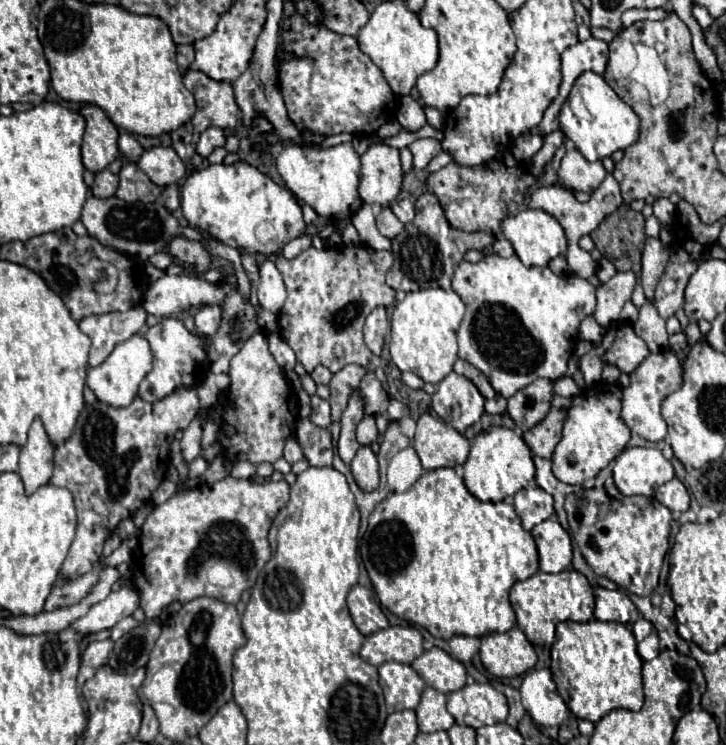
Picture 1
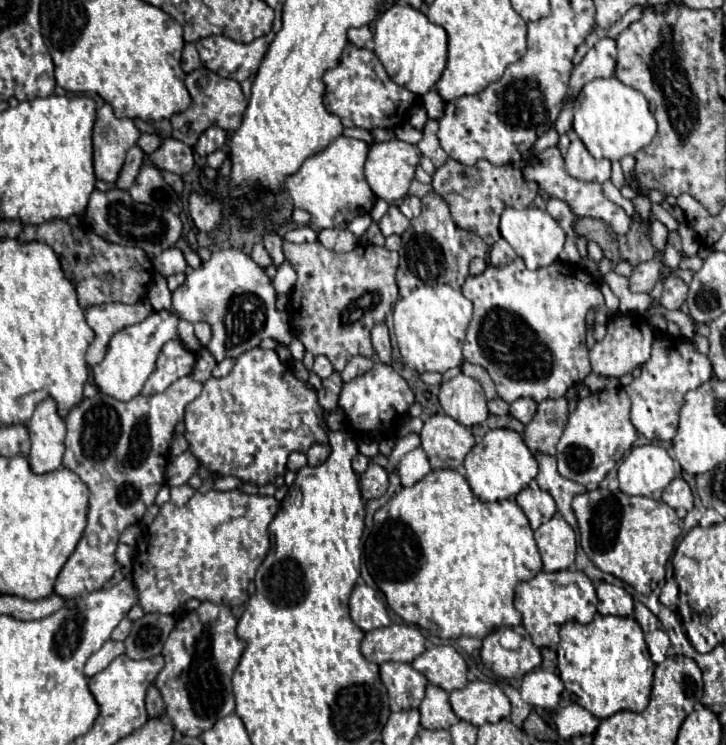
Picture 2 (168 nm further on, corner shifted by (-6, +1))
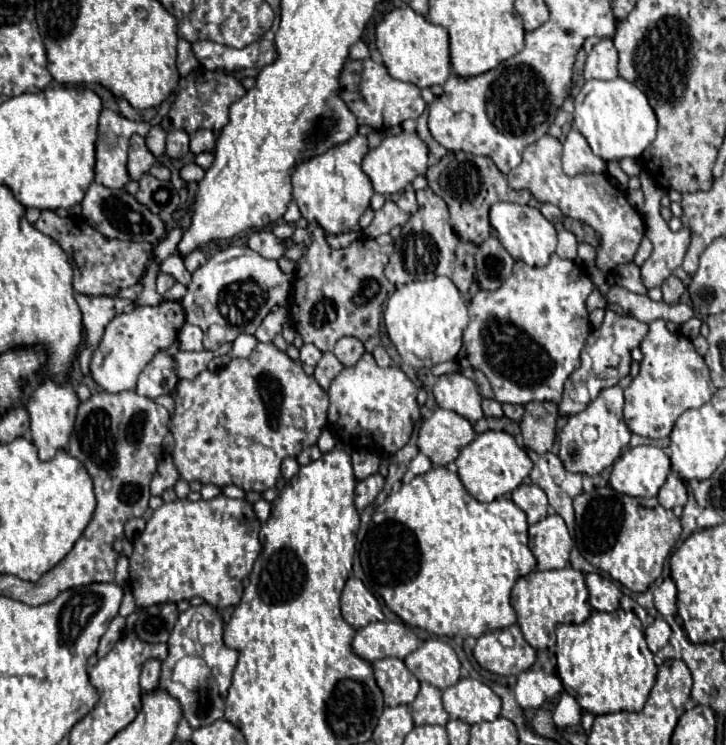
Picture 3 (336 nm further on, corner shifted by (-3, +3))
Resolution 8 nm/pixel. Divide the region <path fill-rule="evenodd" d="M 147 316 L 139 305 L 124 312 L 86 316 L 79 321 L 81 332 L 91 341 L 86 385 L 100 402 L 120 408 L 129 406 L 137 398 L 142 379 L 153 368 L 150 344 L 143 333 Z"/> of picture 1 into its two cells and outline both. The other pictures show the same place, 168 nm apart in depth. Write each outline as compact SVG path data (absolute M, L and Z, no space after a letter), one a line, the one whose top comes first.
M139 305L124 312L113 311L82 318L80 330L91 341L88 367L102 364L119 342L143 333L147 316L146 310Z
M144 333L134 334L128 340L119 342L102 364L88 367L86 385L94 392L96 399L117 408L129 406L137 398L139 386L146 374L153 368L153 355Z

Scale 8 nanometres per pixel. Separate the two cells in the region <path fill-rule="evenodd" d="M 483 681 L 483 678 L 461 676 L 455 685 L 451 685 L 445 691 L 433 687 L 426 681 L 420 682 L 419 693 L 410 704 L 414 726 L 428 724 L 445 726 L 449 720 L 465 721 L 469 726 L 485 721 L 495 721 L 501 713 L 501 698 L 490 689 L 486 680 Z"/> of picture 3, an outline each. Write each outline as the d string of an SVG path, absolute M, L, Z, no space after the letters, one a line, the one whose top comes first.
M465 675L442 691L443 707L450 720L465 721L470 726L495 721L500 716L501 698L483 681L483 678Z
M426 681L420 682L417 697L410 704L414 726L435 724L445 726L450 720L442 702L442 691Z

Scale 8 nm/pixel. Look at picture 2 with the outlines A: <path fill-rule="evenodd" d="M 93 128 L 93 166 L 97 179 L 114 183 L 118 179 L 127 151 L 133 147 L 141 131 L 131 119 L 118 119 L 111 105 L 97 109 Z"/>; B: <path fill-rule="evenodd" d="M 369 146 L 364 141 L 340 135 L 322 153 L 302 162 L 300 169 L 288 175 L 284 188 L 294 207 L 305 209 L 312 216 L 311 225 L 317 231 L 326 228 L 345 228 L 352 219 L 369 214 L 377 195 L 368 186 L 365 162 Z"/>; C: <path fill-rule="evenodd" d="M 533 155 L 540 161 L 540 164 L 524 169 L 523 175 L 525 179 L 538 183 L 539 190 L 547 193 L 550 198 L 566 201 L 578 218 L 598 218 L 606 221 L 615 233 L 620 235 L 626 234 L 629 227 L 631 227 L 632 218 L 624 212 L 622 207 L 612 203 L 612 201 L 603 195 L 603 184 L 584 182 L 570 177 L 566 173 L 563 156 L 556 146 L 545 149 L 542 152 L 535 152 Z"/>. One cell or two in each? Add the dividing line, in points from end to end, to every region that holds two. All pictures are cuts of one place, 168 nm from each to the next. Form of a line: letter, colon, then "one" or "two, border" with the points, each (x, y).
A: one
B: one
C: one

